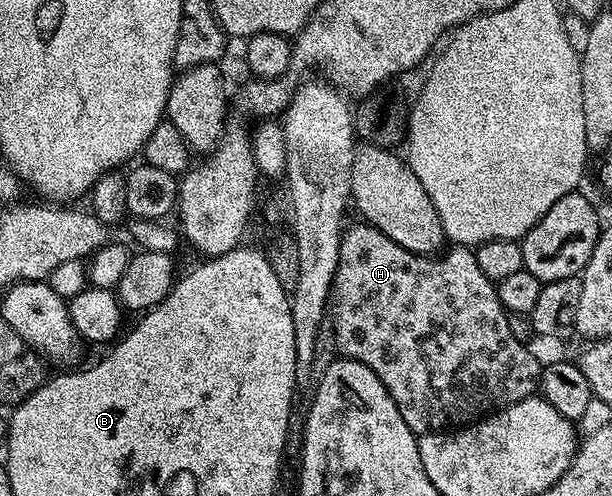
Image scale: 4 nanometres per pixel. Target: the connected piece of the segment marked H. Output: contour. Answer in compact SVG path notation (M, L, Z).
M349 225L340 236L336 307L330 310L332 341L343 357L366 364L382 380L413 434L448 432L537 393L542 362L512 331L510 315L498 300L496 283L478 268L475 249L453 245L439 256L415 254L402 244L394 244L378 228L359 225Z

